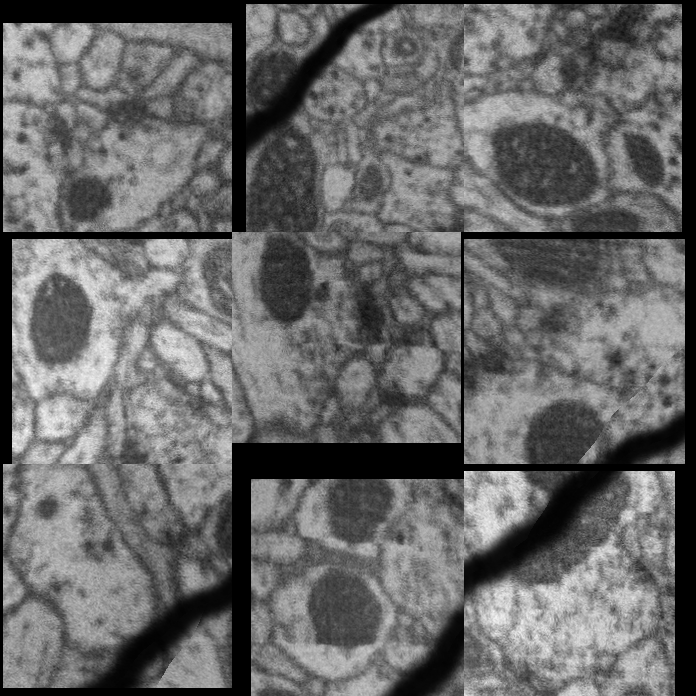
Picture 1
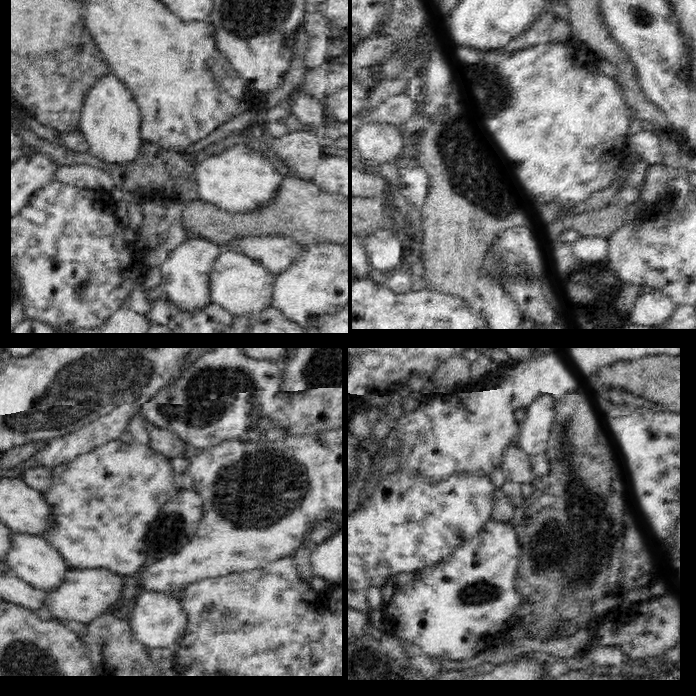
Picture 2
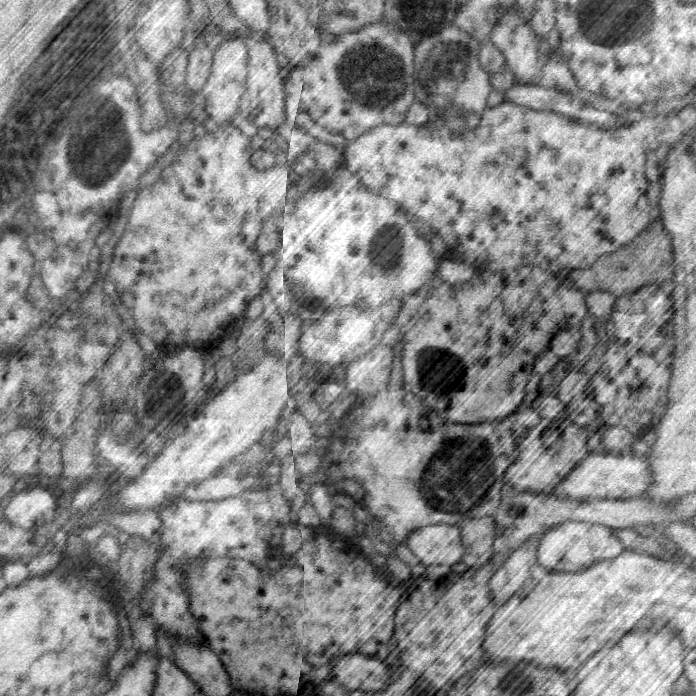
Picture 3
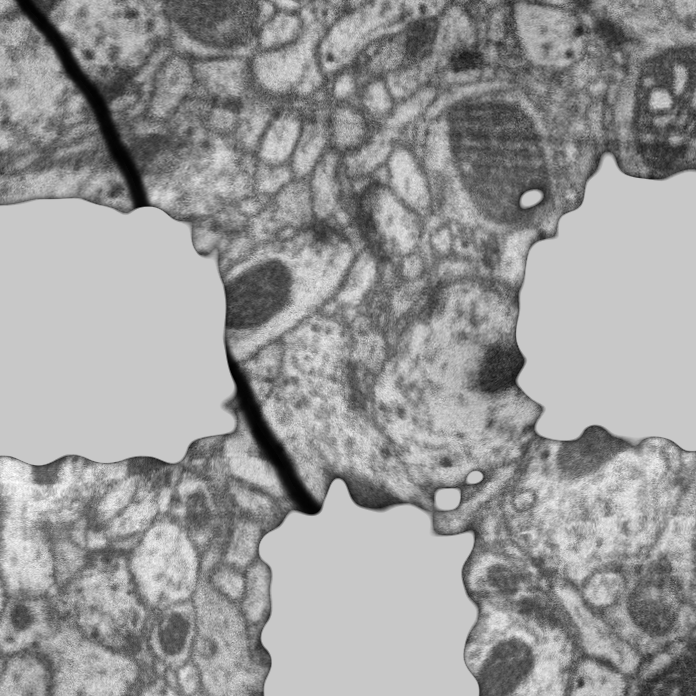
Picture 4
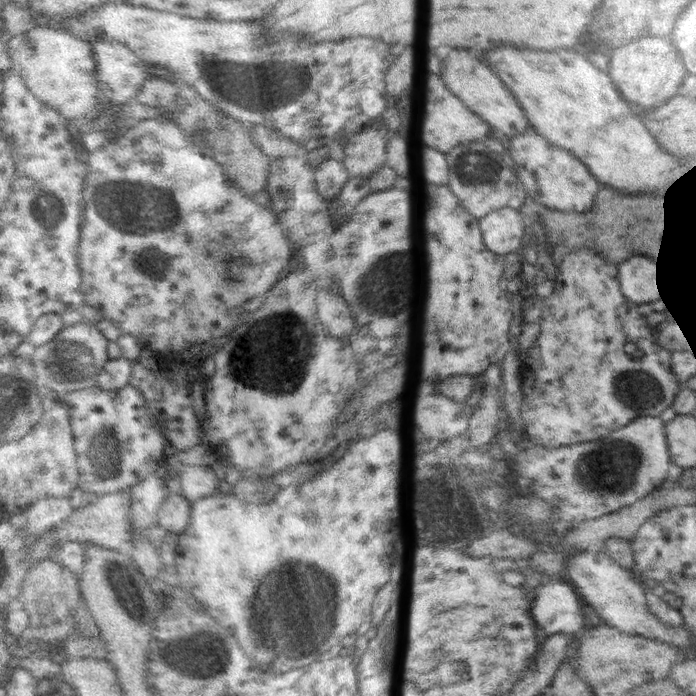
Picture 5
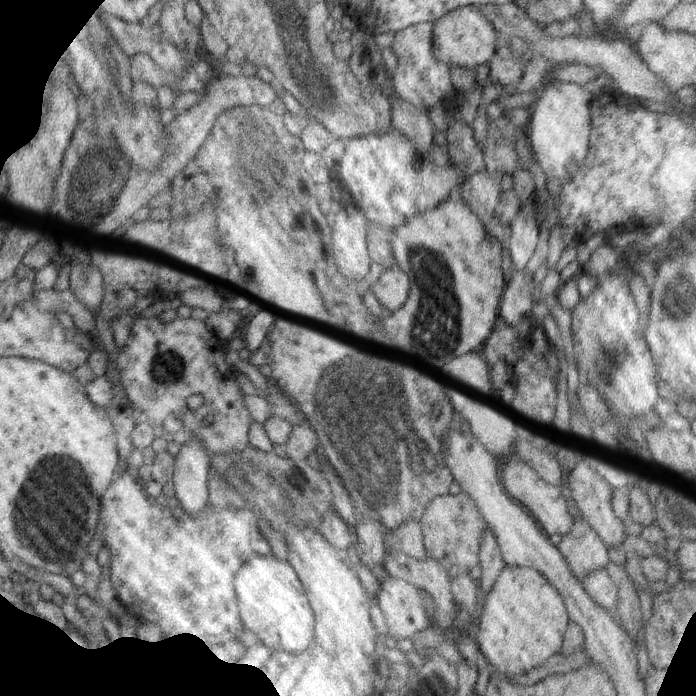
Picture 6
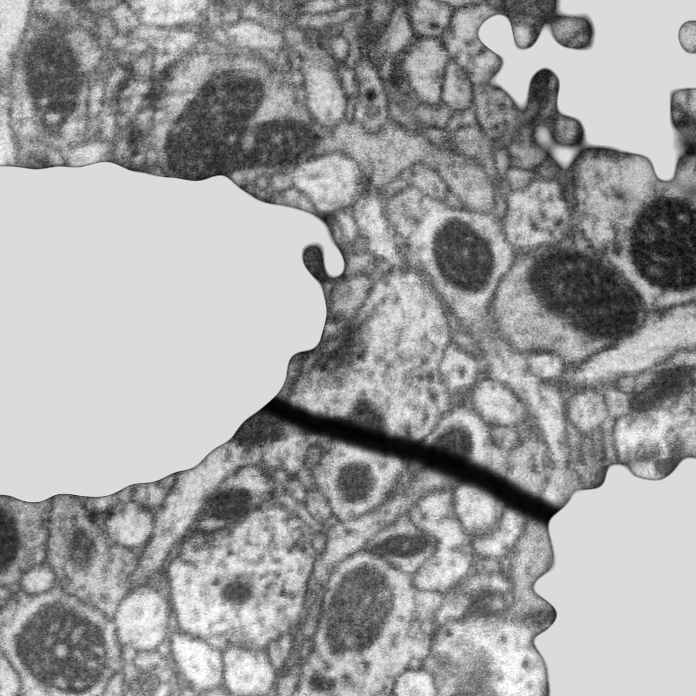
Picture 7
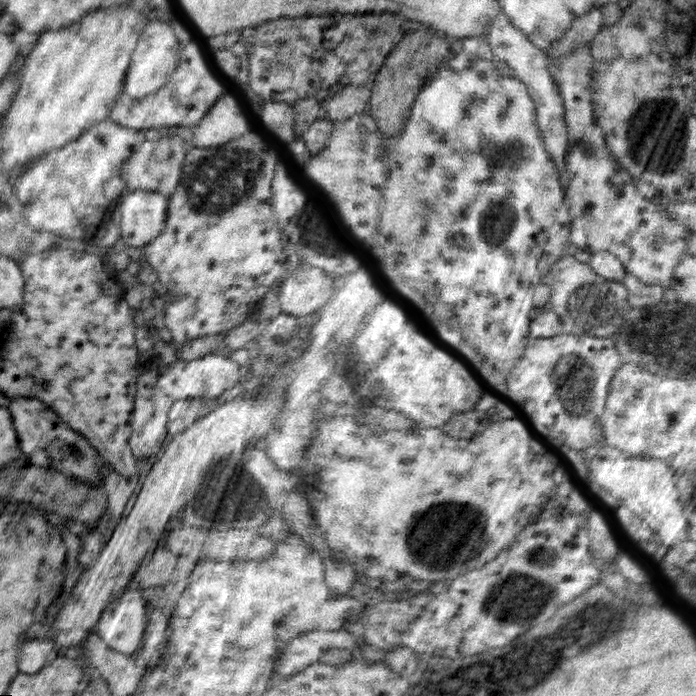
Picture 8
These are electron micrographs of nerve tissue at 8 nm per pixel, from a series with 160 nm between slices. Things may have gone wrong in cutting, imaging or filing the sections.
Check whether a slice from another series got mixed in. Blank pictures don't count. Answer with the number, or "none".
6

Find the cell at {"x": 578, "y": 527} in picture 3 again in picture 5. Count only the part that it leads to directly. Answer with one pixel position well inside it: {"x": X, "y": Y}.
{"x": 464, "y": 75}

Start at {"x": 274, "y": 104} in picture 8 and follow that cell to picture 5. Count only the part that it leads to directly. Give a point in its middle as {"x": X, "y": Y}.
{"x": 364, "y": 152}

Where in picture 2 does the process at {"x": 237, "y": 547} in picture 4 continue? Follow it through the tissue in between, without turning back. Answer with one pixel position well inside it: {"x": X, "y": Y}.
{"x": 274, "y": 252}

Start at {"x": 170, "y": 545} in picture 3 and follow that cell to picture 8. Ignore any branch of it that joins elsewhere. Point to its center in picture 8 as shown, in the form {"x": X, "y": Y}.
{"x": 158, "y": 387}

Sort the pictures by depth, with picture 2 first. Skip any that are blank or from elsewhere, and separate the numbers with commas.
2, 7, 4, 1, 5, 8, 3

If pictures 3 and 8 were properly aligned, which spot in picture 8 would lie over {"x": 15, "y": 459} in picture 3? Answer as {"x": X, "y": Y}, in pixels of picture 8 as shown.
{"x": 171, "y": 648}

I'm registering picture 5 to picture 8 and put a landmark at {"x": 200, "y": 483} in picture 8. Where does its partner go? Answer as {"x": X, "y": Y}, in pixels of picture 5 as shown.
{"x": 447, "y": 506}

